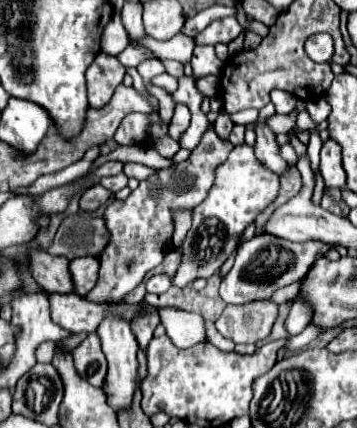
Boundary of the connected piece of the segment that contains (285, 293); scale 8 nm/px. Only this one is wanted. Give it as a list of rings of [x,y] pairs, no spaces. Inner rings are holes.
[[[304,276],[302,279],[286,286],[280,289],[277,289],[272,297],[270,298],[271,301],[274,301],[277,305],[281,305],[287,300],[293,300],[296,295],[298,294],[300,287],[304,281],[306,276]]]

